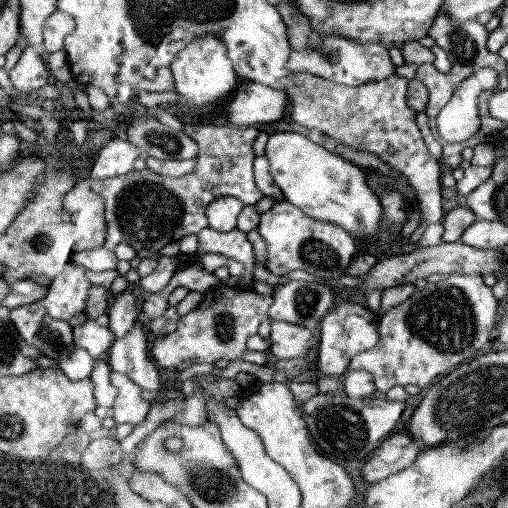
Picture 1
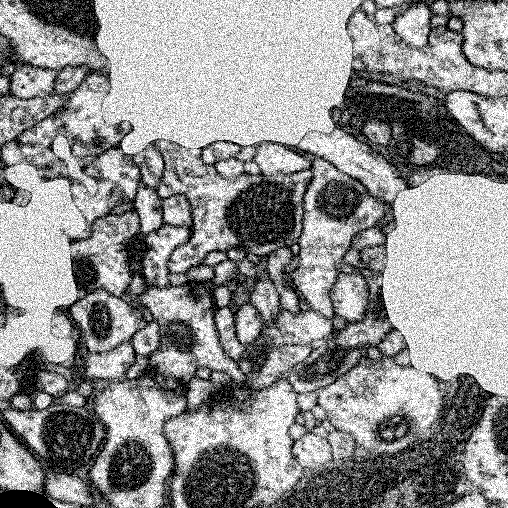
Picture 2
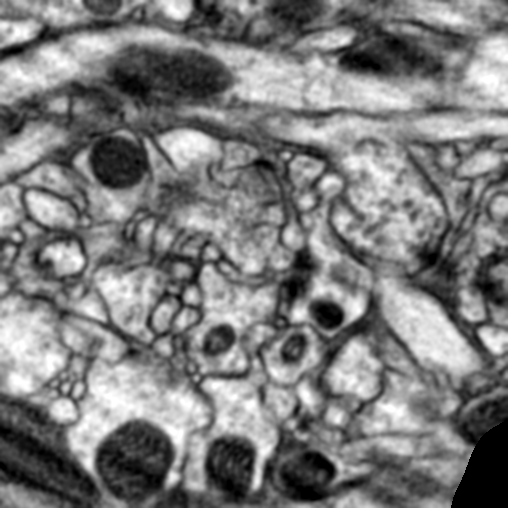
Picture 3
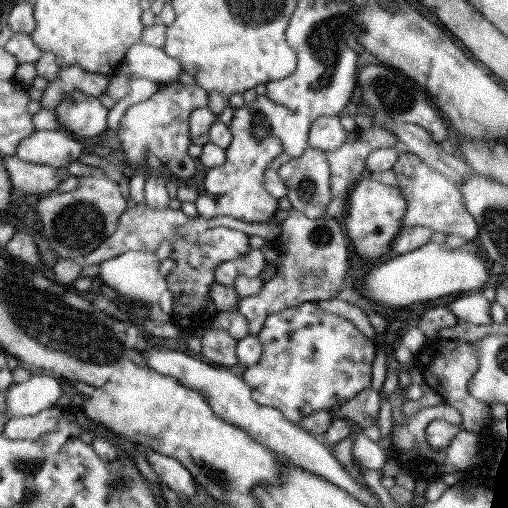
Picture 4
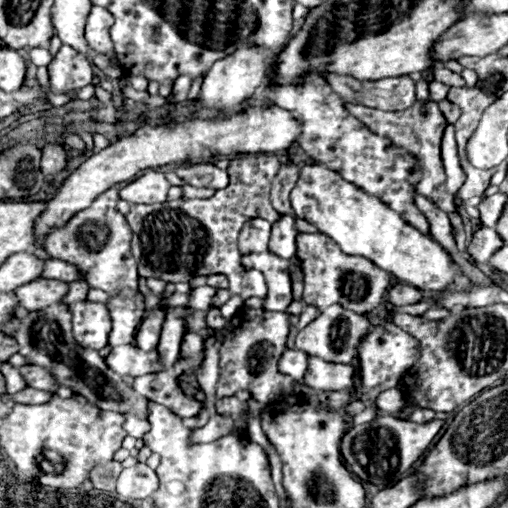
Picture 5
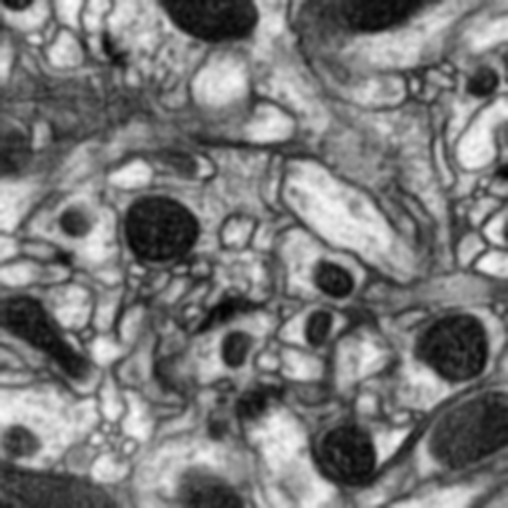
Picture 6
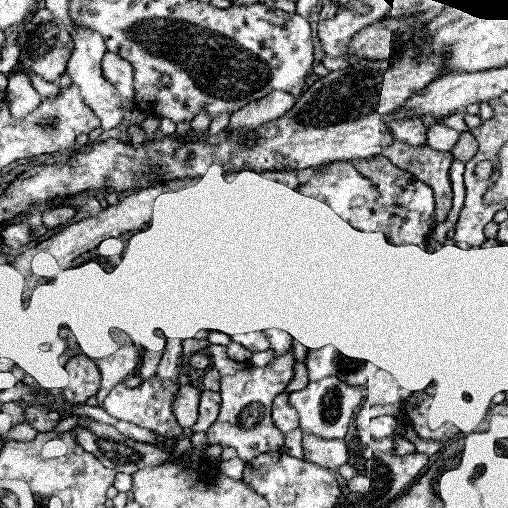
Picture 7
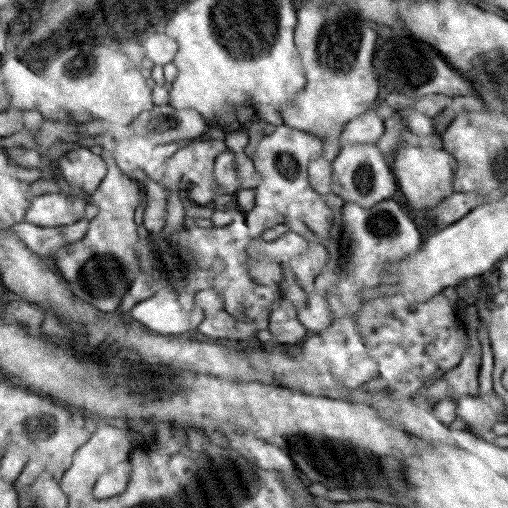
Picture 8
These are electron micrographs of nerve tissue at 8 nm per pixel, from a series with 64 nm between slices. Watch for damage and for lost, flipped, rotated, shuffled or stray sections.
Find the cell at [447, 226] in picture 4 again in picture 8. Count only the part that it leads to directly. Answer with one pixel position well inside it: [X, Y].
[488, 162]

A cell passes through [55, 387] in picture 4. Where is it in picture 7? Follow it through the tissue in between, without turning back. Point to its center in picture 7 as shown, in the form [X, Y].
[84, 67]

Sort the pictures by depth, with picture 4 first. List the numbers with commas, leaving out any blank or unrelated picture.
4, 3, 8, 7, 2, 5, 6, 1

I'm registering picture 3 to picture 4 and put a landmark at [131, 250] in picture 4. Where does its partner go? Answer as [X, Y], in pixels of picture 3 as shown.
[176, 171]

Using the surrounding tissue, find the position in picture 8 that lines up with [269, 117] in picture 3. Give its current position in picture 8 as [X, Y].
[235, 366]

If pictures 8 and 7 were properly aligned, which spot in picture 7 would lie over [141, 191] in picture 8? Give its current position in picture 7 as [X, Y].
[138, 362]

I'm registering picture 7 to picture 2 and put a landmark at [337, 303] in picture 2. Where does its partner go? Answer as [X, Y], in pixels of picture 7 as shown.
[94, 382]

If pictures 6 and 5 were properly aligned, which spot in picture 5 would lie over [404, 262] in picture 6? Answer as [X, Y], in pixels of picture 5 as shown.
[419, 262]

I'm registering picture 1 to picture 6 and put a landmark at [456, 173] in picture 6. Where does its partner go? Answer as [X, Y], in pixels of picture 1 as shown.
[442, 145]

